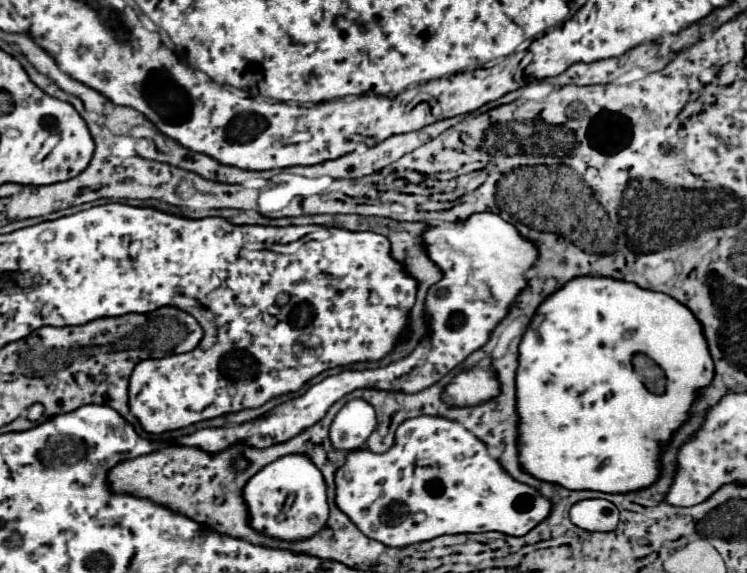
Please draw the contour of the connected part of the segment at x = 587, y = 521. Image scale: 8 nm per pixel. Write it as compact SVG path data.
M591 499L591 501L579 501L571 509L571 521L573 525L585 529L585 531L601 531L609 533L615 531L619 523L619 511L613 503L603 499Z

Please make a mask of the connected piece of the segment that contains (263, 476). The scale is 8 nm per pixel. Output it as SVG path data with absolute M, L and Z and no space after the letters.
M303 455L281 457L255 473L243 487L243 501L249 513L249 527L257 533L283 541L303 541L313 537L325 527L329 517L321 471Z

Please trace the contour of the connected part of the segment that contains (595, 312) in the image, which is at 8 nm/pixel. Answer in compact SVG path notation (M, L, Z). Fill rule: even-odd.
M577 277L569 281L565 289L541 303L535 317L543 319L541 323L531 321L519 345L515 393L519 415L517 447L523 471L571 491L631 493L651 487L661 475L661 453L671 443L673 433L689 419L697 393L709 387L715 377L709 343L699 319L665 293L609 277ZM633 355L637 355L637 371L643 375L645 385L633 371Z

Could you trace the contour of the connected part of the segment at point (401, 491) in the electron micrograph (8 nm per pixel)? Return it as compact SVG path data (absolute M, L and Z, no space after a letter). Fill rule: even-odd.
M455 423L455 429L453 431L431 431L431 433L399 433L395 437L395 443L389 451L385 453L373 453L369 449L365 451L357 451L357 457L347 457L345 463L341 465L341 469L337 469L335 473L335 503L337 507L349 515L351 521L355 521L355 525L367 535L367 537L373 537L375 541L381 541L385 543L387 547L407 547L411 543L423 543L423 541L431 541L435 537L441 537L441 535L461 535L461 533L485 533L485 531L497 531L497 533L503 533L503 535L511 535L511 537L523 537L527 535L533 527L537 527L541 521L545 521L551 513L551 501L547 497L543 497L537 489L529 487L529 485L523 485L519 481L515 481L513 477L509 477L503 467L499 465L497 459L493 459L489 453L487 453L487 447L483 441L479 441L477 437L473 437L467 429L461 431L461 427ZM425 459L437 463L441 469L437 467L429 467L427 463L423 463ZM421 511L425 515L423 521L417 521L415 515Z

